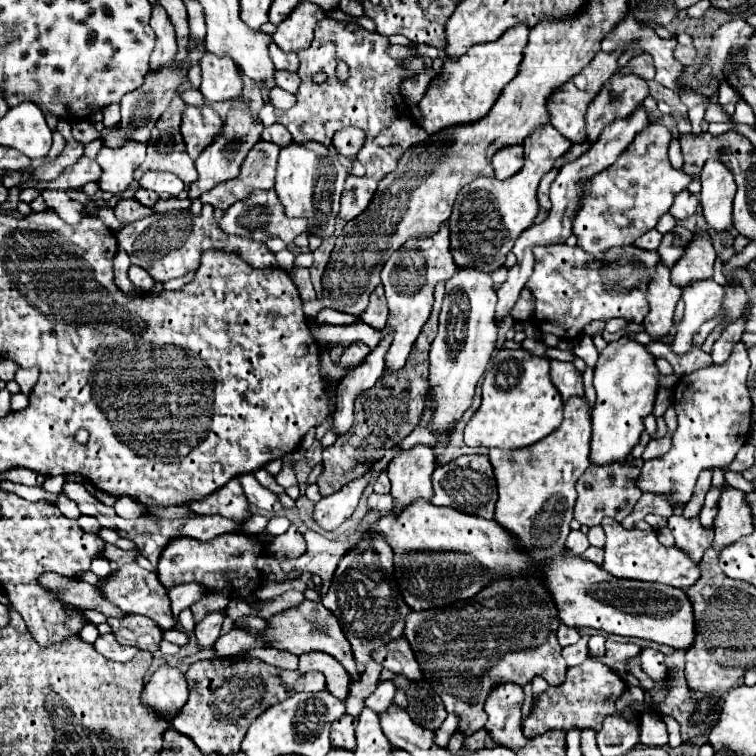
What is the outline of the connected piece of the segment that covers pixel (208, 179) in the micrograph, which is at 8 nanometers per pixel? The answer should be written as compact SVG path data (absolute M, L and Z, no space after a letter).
M250 93L250 97L254 97L254 101L250 105L246 105L244 101L240 101L238 107L234 107L228 115L228 121L224 125L224 135L218 137L210 147L206 147L206 151L200 153L200 157L196 159L196 169L200 173L198 181L194 185L190 185L188 189L188 199L194 201L198 199L204 191L210 191L212 187L216 187L218 183L224 183L228 179L236 179L240 173L240 165L246 159L248 151L262 139L262 125L256 123L256 113L262 109L262 97L258 97L258 93Z

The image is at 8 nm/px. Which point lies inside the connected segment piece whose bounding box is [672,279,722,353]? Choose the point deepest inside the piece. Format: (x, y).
(701, 297)

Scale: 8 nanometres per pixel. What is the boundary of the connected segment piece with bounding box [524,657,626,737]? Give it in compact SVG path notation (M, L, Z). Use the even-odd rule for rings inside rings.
M588 657L582 665L570 667L566 673L566 681L558 687L548 687L544 693L538 695L534 711L524 719L524 735L526 737L536 737L542 735L548 729L600 729L602 727L602 717L616 713L618 709L614 707L616 699L620 693L626 691L626 683L614 675L606 665L600 661Z

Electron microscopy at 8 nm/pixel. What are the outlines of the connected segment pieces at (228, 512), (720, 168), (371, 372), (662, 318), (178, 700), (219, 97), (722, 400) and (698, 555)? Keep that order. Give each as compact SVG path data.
M234 477L232 481L228 481L228 485L224 485L222 489L218 489L216 493L212 493L210 497L204 497L202 501L196 501L194 505L188 505L192 511L196 511L198 515L222 515L226 519L232 519L236 523L246 523L252 517L252 511L248 507L248 501L244 497L242 485L240 481Z
M708 159L700 173L700 181L700 203L704 217L712 229L724 233L732 227L732 201L736 193L734 177L720 159Z
M390 337L378 345L376 351L370 353L366 363L362 363L354 373L344 377L338 383L338 393L336 393L336 413L334 413L334 423L332 431L336 435L344 435L354 421L354 401L360 393L372 389L376 381L382 377L384 371L384 355L386 355L386 345L390 345Z
M662 259L656 265L656 277L648 285L646 299L650 303L650 313L646 315L644 327L646 333L650 333L656 339L670 331L674 307L680 301L678 285L670 281L670 269L662 263Z
M162 665L148 681L142 693L142 701L172 719L188 701L188 681L178 667Z
M206 53L202 57L202 85L200 93L206 101L232 101L238 99L242 93L242 79L238 75L238 67L228 57L214 57L212 53Z
M736 343L730 359L724 365L710 365L706 369L698 369L688 375L682 375L678 383L674 385L674 405L678 413L678 429L672 435L672 447L668 453L664 453L658 459L646 461L642 467L640 477L636 479L638 489L644 493L656 493L656 495L666 495L670 505L686 505L692 497L694 483L698 479L698 473L702 469L716 469L716 467L726 467L738 453L738 449L746 443L748 433L750 433L750 413L752 413L752 401L748 395L746 387L746 375L750 369L748 353L742 343Z
M672 515L668 519L668 529L674 533L676 547L684 551L694 563L700 563L704 551L712 545L712 529L702 529L698 517L686 521L682 515Z

